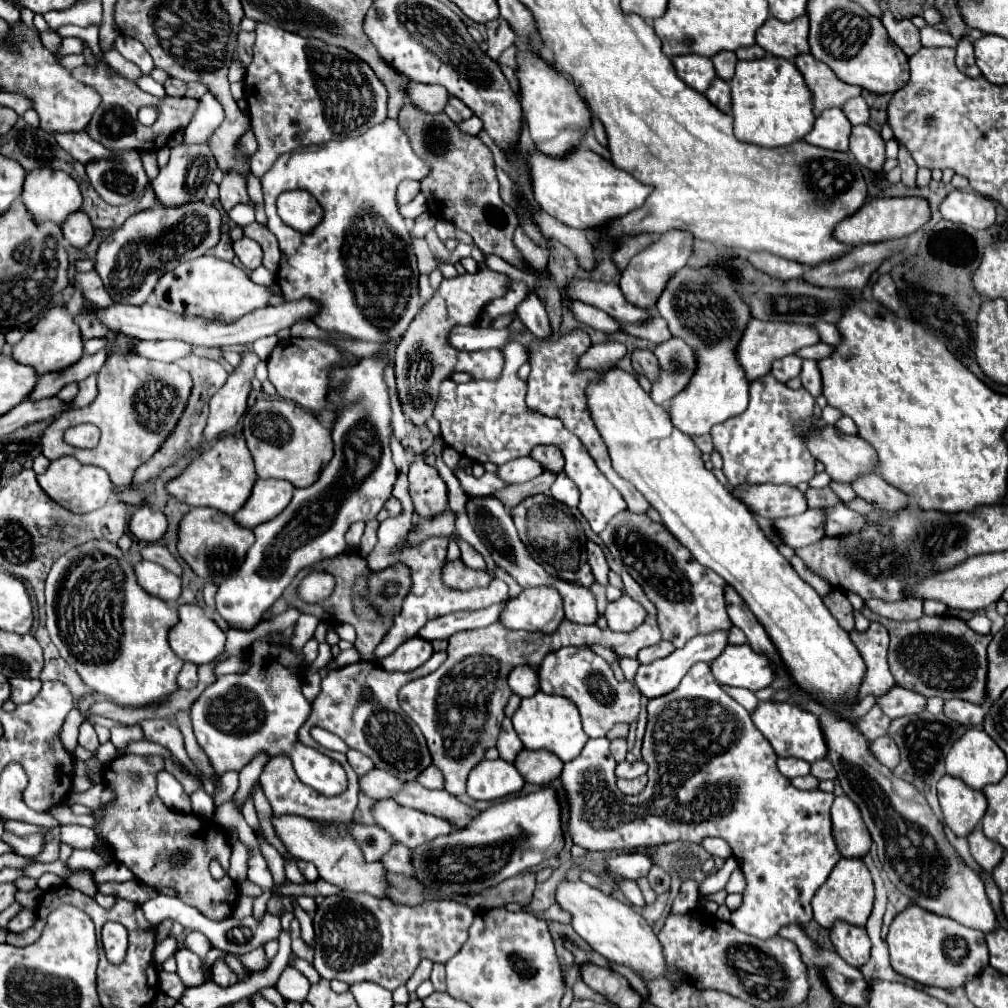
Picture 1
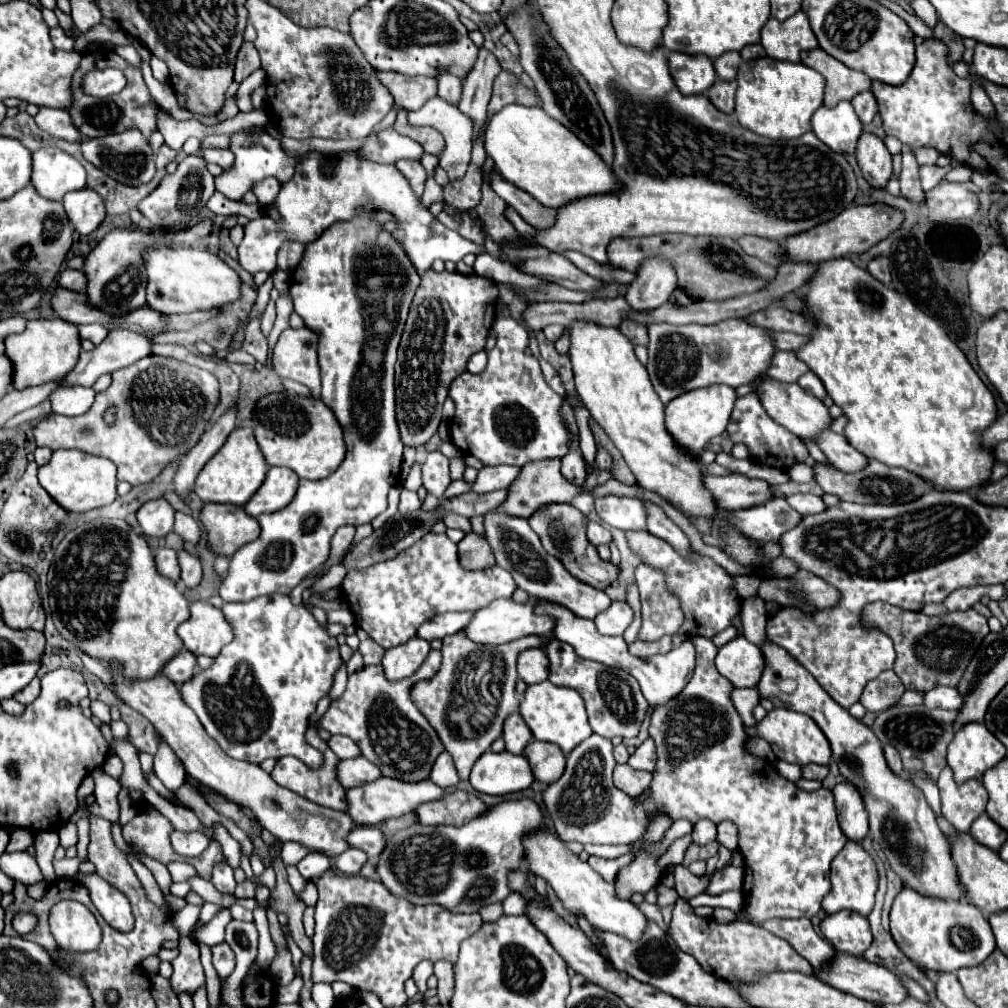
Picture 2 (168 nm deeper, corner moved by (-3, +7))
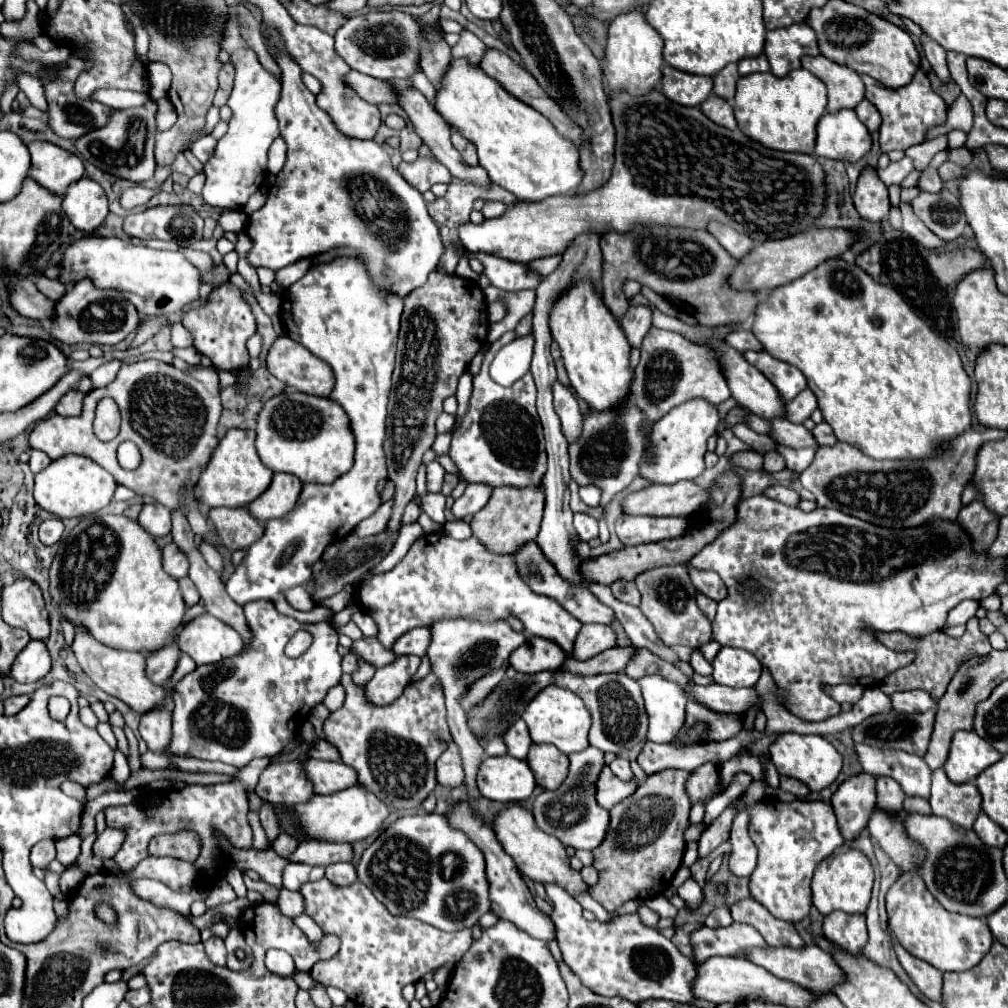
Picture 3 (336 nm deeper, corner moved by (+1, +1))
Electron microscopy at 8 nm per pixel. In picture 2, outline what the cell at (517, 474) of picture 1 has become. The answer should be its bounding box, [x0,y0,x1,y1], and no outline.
[472,465,520,493]

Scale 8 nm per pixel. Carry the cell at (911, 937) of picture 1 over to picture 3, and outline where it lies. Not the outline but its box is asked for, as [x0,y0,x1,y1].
[886,871,992,971]

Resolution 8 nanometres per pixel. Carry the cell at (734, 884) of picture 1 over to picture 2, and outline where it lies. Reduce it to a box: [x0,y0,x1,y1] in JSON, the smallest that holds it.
[706,865,744,895]

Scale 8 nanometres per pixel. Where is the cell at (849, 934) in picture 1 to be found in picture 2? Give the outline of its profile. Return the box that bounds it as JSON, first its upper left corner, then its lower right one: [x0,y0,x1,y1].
[820,911,872,957]

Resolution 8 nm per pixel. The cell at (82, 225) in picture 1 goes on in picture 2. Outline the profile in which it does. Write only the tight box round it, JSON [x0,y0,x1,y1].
[62,189,106,235]

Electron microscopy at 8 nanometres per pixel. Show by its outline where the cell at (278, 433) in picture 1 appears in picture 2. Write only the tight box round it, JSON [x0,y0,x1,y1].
[254,393,346,479]

